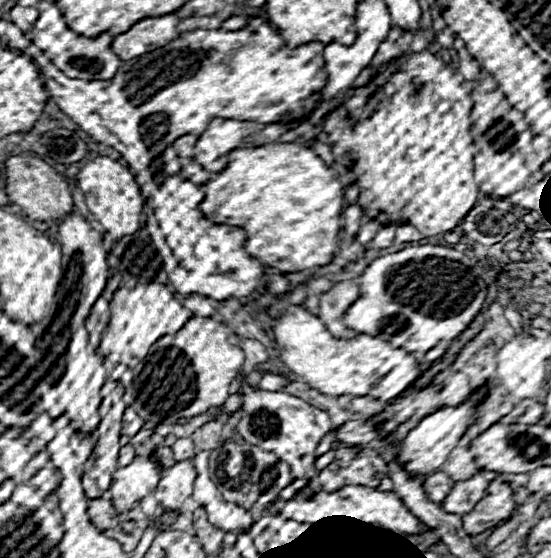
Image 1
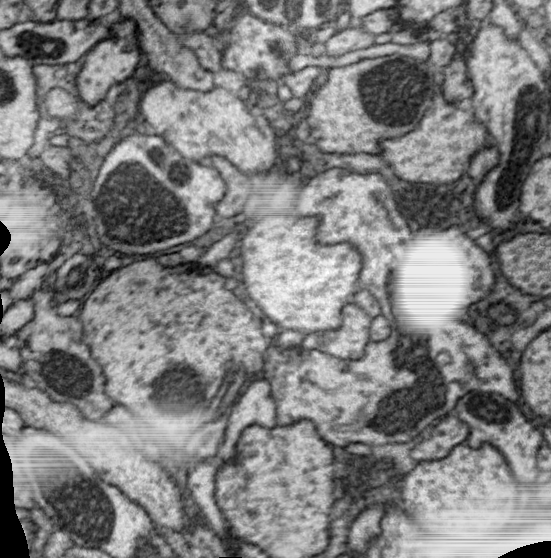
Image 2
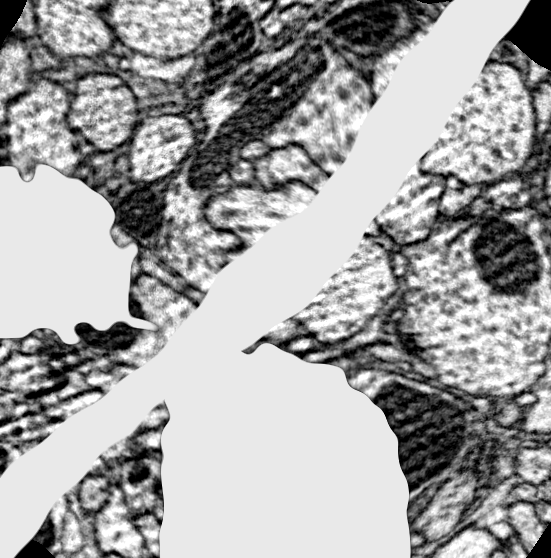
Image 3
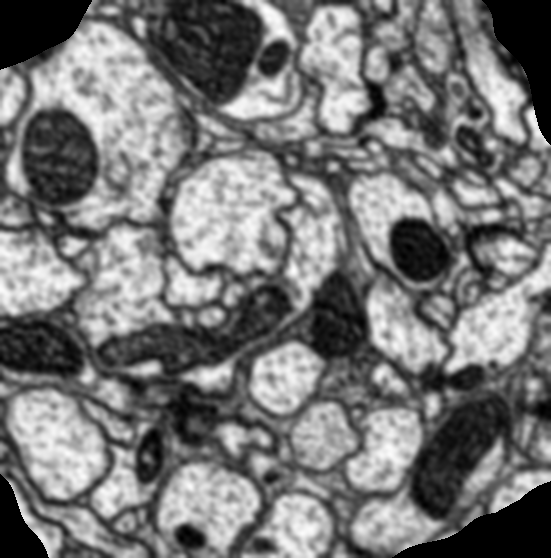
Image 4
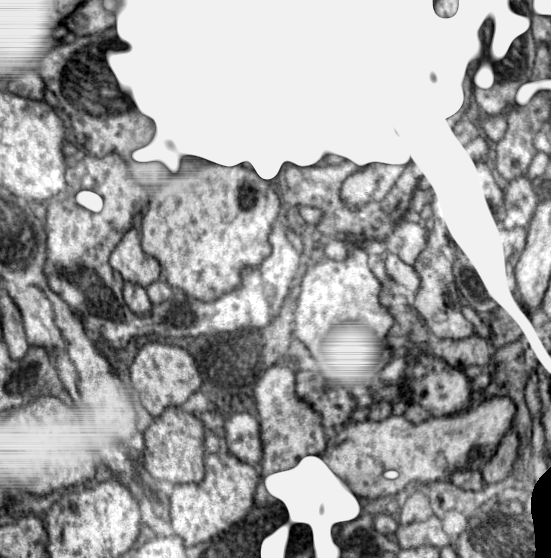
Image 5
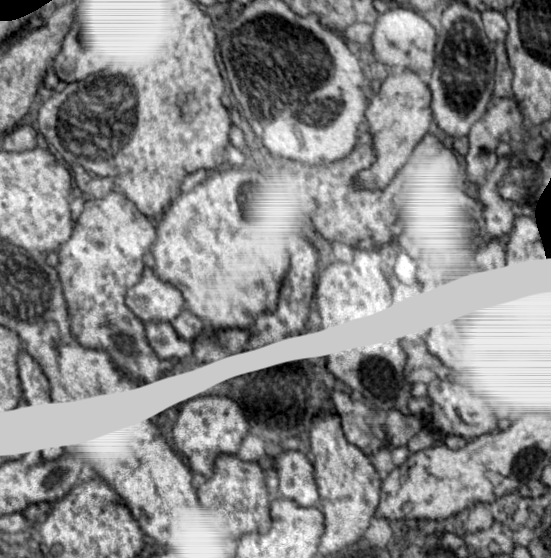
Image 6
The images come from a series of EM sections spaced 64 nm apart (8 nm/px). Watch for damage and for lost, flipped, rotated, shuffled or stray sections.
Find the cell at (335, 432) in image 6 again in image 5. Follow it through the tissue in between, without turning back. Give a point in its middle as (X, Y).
(291, 432)

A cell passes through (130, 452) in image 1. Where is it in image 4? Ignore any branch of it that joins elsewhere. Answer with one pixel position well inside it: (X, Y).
(495, 281)

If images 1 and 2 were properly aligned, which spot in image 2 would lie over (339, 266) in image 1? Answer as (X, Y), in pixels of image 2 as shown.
(232, 230)

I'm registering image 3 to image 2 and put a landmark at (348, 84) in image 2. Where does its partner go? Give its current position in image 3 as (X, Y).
(140, 354)

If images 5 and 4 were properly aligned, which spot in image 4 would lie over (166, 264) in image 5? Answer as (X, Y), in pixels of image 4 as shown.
(225, 265)

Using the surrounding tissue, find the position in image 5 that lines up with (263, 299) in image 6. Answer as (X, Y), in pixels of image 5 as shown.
(237, 284)

